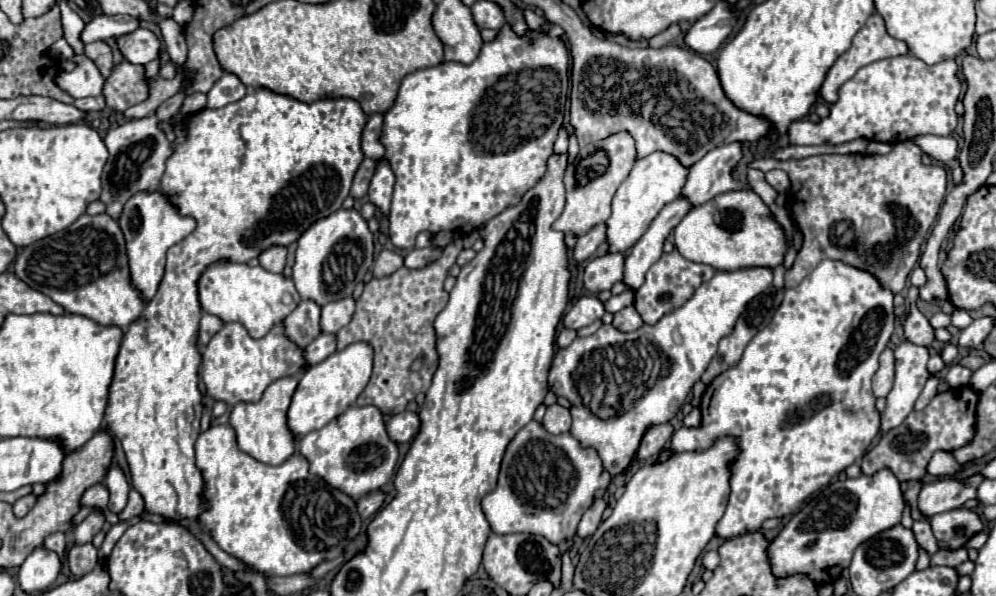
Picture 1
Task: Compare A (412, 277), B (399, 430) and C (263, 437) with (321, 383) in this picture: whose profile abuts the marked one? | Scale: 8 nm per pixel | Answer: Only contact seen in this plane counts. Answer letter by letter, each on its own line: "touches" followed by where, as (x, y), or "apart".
A: touches (373, 362)
B: apart
C: touches (289, 407)

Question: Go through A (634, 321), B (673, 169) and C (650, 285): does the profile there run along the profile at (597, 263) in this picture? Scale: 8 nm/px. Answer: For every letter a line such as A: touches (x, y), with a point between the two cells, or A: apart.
A: apart
B: touches (617, 251)
C: apart

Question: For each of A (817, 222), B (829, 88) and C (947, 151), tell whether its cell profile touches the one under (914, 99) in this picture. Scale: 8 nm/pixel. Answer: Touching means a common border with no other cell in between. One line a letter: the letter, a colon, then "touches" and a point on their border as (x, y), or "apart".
A: touches (902, 142)
B: touches (860, 68)
C: touches (931, 134)

